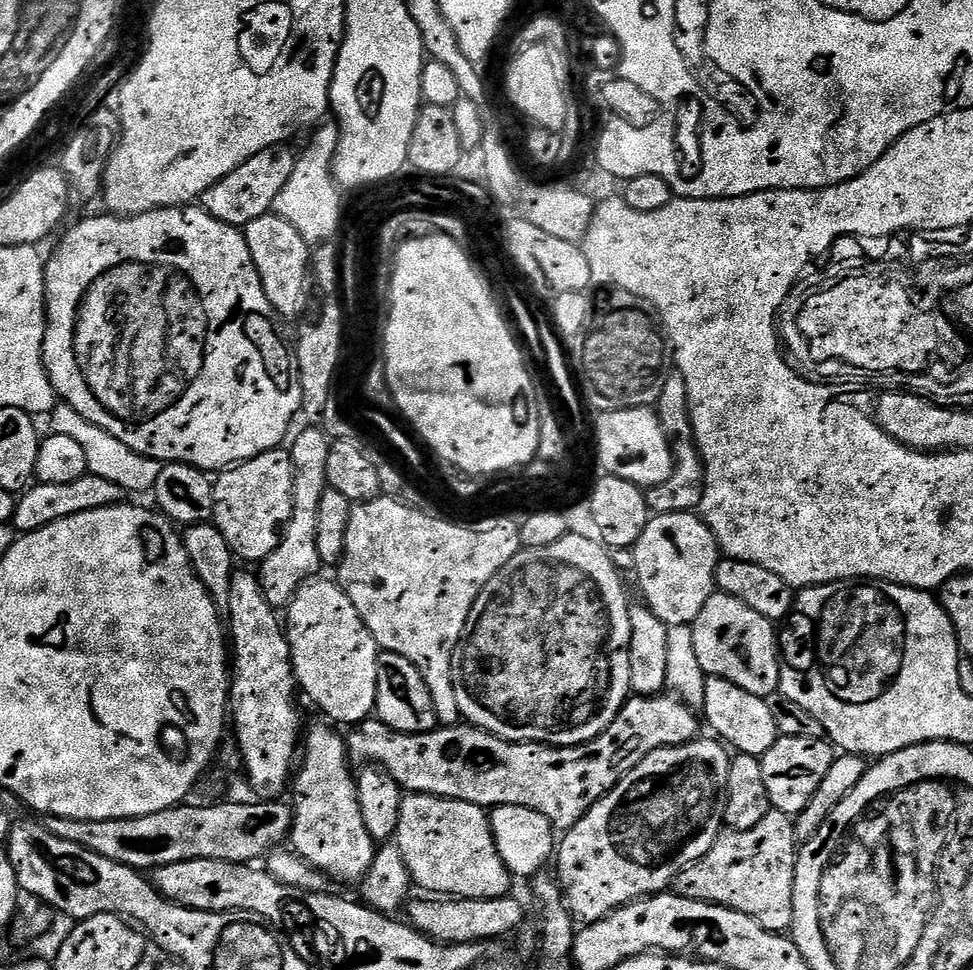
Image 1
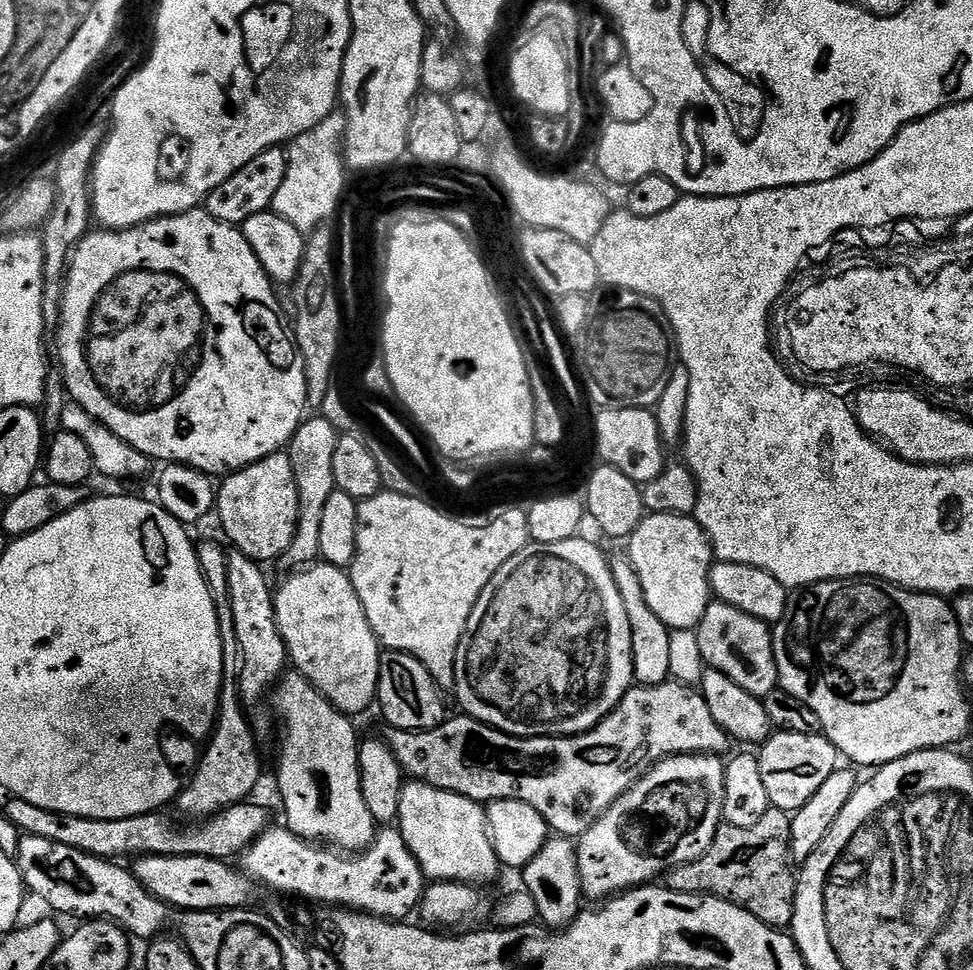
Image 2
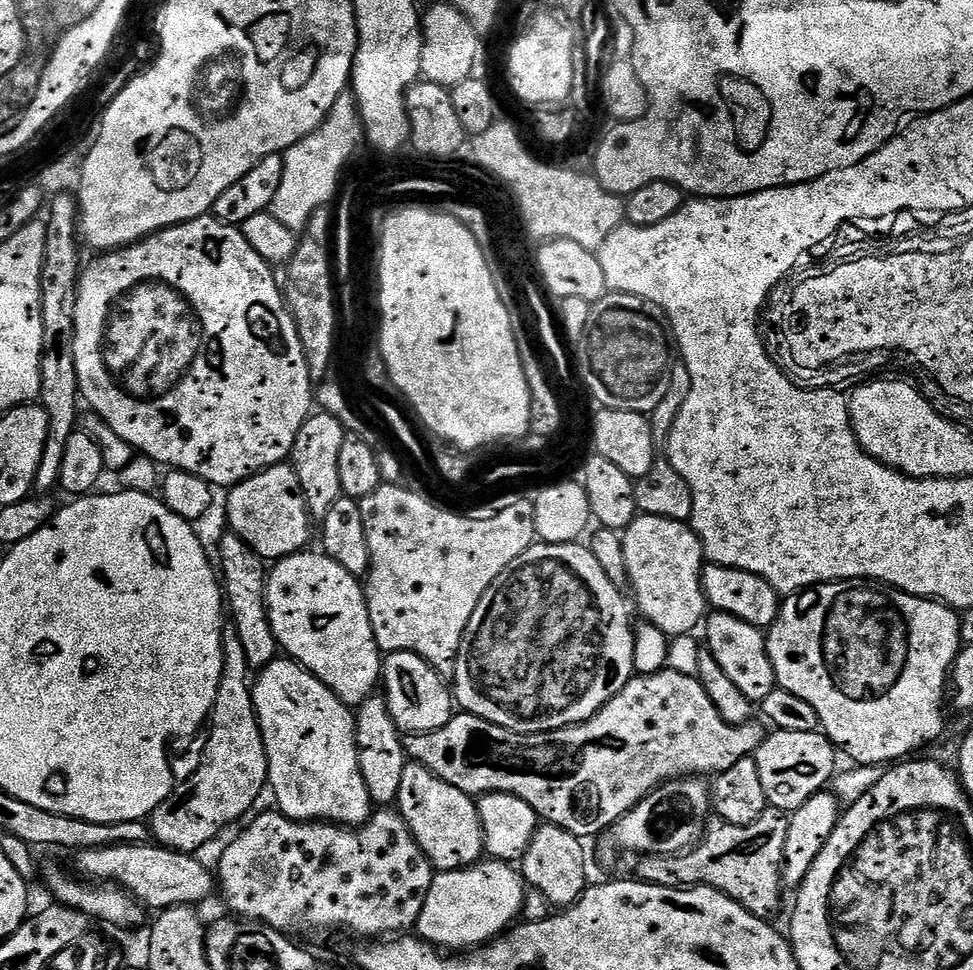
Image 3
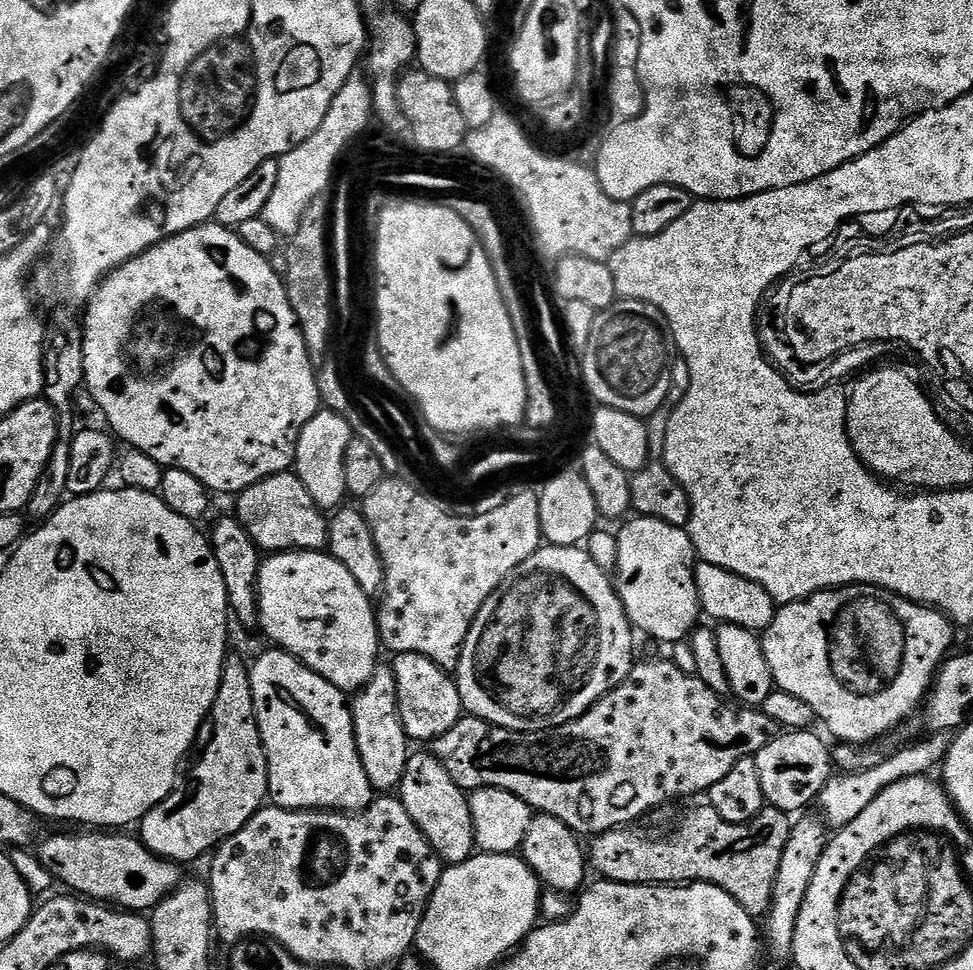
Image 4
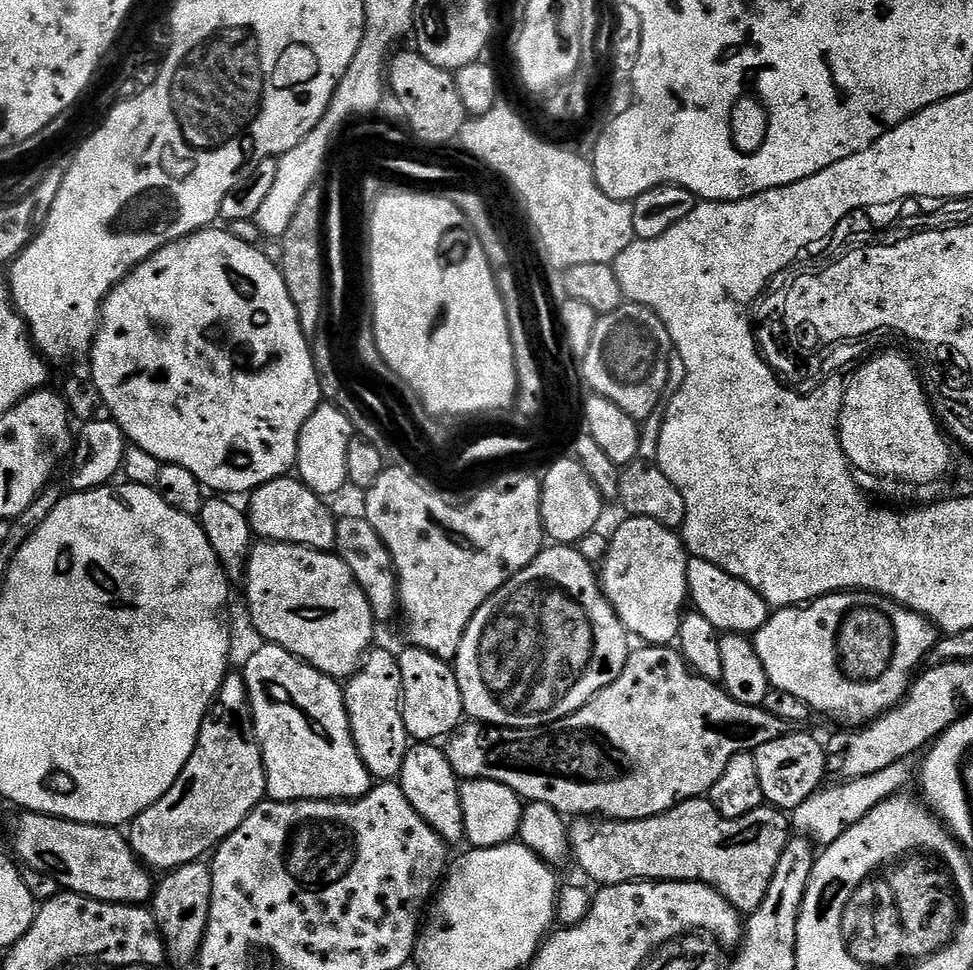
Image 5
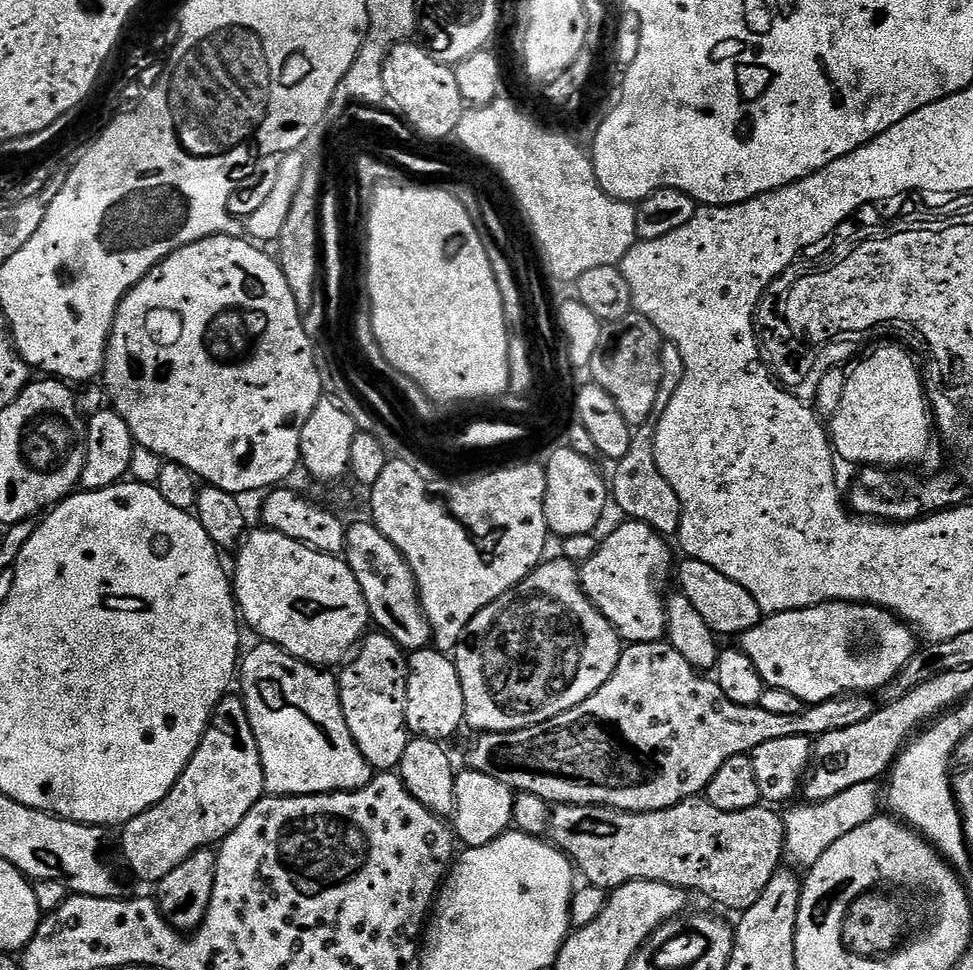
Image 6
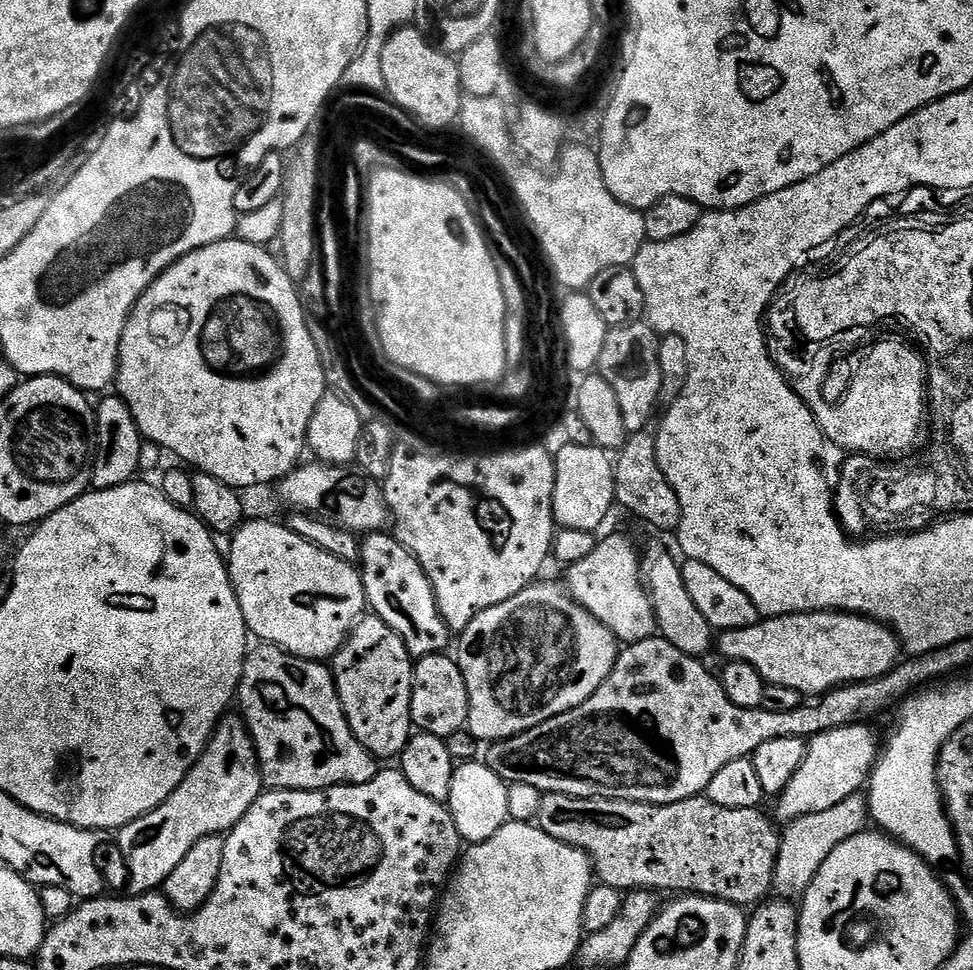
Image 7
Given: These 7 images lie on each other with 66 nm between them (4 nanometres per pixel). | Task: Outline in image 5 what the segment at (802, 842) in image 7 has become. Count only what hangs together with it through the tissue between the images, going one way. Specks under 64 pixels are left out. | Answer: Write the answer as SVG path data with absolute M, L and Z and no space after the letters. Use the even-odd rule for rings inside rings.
M911 759L899 760L892 766L886 766L886 770L877 770L875 774L866 774L866 778L854 778L843 782L833 783L833 788L829 786L821 787L802 806L798 806L791 813L790 824L799 835L807 836L816 846L827 846L834 843L850 826L862 822L874 806L878 806L889 797L903 793L904 788L912 780L912 763Z

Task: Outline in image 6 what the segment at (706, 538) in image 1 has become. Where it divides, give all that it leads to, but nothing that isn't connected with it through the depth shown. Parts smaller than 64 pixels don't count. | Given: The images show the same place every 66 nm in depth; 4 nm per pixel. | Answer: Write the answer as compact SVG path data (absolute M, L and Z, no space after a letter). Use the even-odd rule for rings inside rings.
M625 519L608 537L601 539L597 552L579 565L580 584L590 602L616 628L621 641L628 644L654 644L665 639L668 631L668 609L665 597L660 597L660 584L668 580L668 571L673 571L672 552L668 549L669 541L637 520Z

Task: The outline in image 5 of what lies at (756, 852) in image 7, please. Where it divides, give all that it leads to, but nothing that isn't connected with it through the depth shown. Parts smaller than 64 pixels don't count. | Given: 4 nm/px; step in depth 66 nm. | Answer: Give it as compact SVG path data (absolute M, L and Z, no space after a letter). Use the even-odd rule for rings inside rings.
M697 798L695 800L684 800L680 804L675 804L668 812L663 812L660 816L651 816L645 820L610 820L607 818L597 818L594 816L581 816L573 819L568 824L568 841L572 847L570 856L576 864L596 883L596 886L607 886L610 884L630 884L637 880L685 880L686 882L698 882L710 886L726 902L730 902L736 907L737 912L741 914L750 914L762 906L762 898L766 898L766 890L770 890L770 878L774 878L774 866L778 866L778 858L782 858L782 850L786 850L786 842L790 839L790 820L781 809L771 806L765 806L746 814L742 818L726 820L718 810L706 798Z

